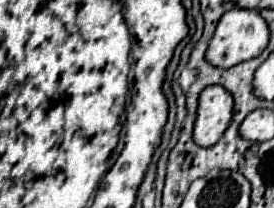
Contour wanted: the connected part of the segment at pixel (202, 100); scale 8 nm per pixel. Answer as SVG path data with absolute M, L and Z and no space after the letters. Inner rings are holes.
M208 85L198 95L198 111L194 121L194 141L200 147L214 145L222 131L230 125L234 99L230 99L230 93L220 85Z

